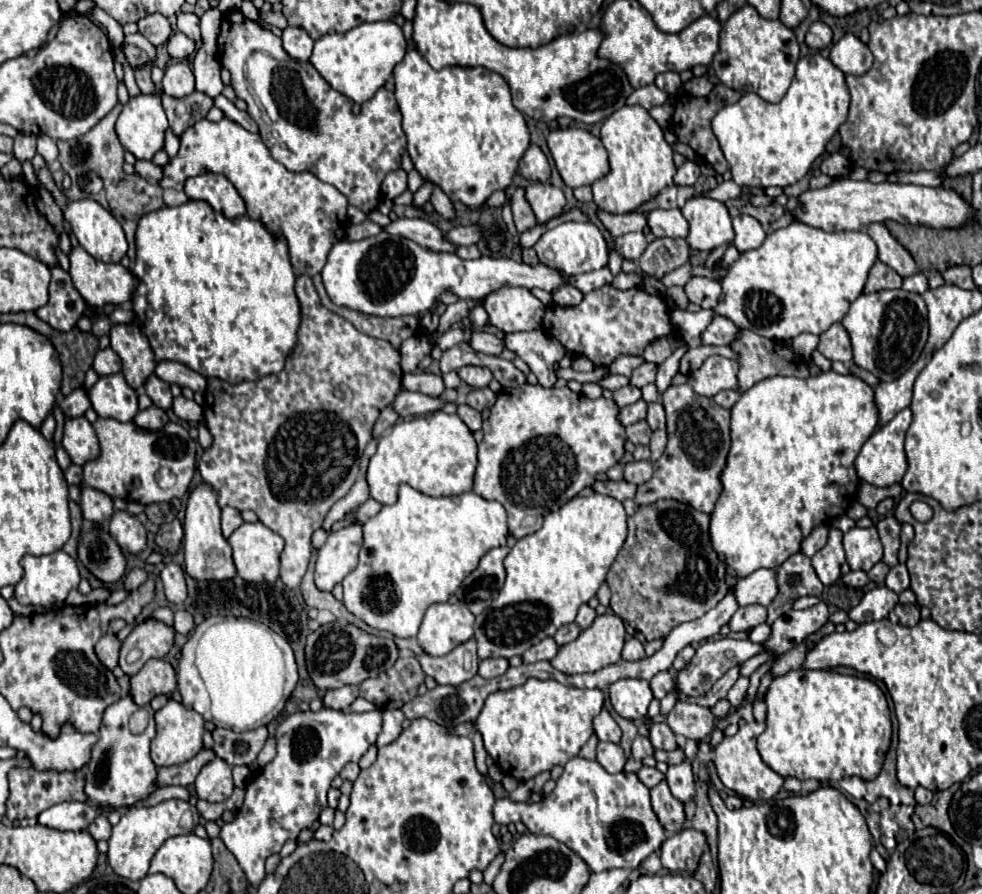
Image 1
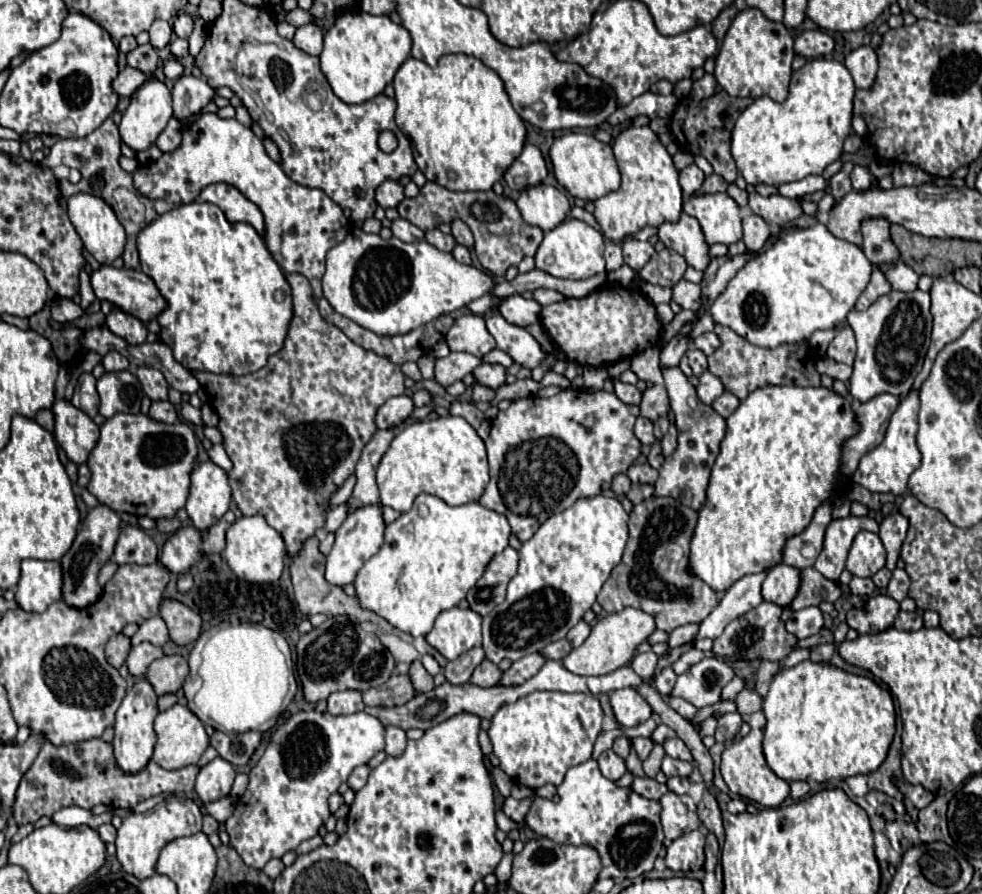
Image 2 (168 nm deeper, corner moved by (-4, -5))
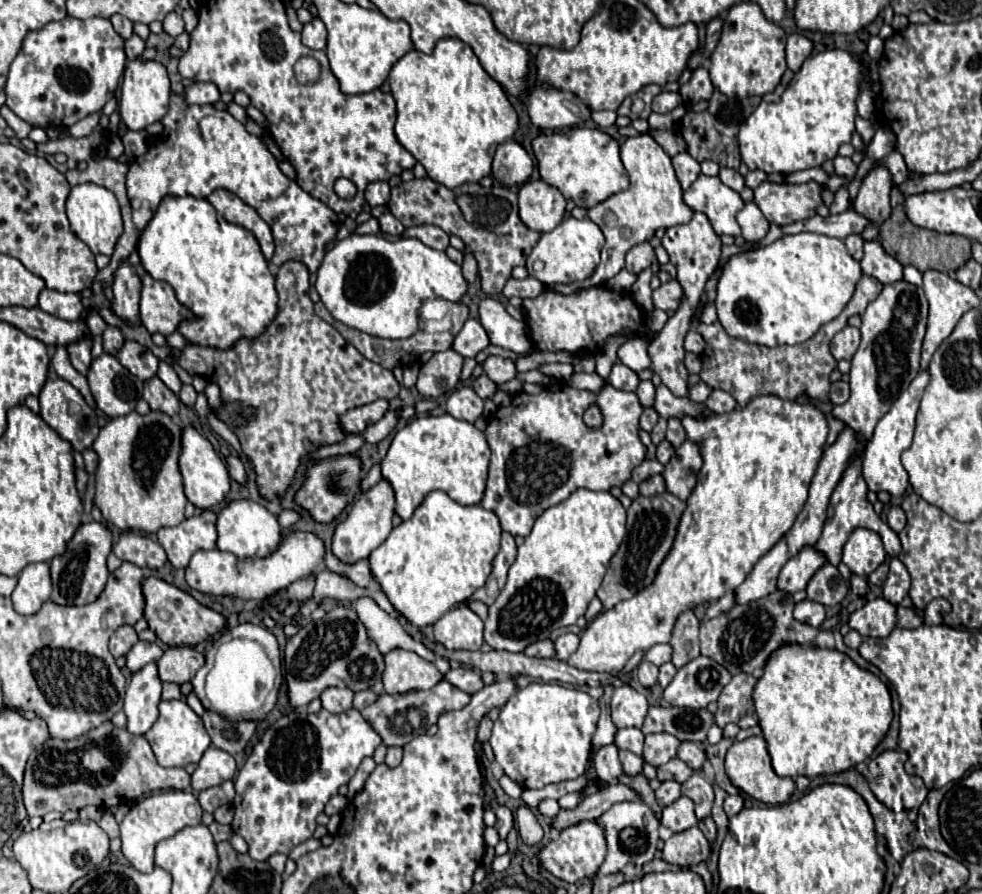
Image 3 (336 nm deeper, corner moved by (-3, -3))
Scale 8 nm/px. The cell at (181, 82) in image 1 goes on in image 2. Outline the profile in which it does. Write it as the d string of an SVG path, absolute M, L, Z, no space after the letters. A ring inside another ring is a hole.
M183 75L173 85L173 117L183 121L195 113L199 113L213 97L215 89L193 75Z

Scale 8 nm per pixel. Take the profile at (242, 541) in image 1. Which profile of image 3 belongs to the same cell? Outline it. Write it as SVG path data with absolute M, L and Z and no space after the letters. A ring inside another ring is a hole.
M250 499L230 501L218 513L216 529L218 529L216 547L220 551L228 551L228 553L236 555L238 559L264 559L272 551L276 551L276 547L280 545L280 539L282 539L282 529L278 525L276 517L264 505L250 501Z

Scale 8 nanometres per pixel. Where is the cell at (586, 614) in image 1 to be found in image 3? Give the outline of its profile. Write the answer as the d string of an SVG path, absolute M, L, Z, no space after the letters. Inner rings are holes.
M564 633L564 635L560 635L560 637L554 641L556 659L566 661L566 659L578 649L578 643L580 643L580 637L574 635L574 633Z

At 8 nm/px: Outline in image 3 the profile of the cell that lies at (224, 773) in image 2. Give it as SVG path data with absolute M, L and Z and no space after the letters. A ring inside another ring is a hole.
M210 745L204 753L204 757L200 759L196 771L192 773L192 789L196 793L216 787L228 779L234 777L236 771L236 761L230 753Z

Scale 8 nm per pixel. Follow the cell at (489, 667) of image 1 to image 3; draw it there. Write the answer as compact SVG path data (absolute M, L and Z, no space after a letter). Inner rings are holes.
M460 667L460 669L450 669L448 675L444 675L446 681L450 681L452 685L456 685L458 689L474 695L476 691L480 691L484 687L484 681L482 681L482 675L480 671L476 669L470 669L470 667Z

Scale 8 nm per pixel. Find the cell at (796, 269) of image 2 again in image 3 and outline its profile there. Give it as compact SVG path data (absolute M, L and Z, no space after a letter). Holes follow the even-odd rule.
M818 233L786 235L768 247L734 255L718 281L714 305L718 321L736 339L766 347L796 345L840 315L860 277L860 261L852 259L840 239Z

